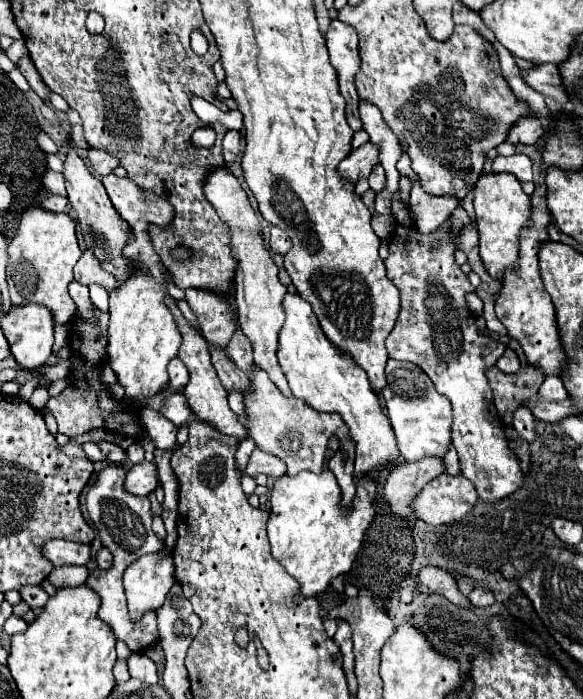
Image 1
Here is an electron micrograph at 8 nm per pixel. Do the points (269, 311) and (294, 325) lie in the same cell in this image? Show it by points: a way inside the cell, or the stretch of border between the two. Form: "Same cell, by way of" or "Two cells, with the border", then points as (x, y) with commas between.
Two cells, with the border (288, 294), (283, 298), (286, 320), (279, 334), (278, 359), (287, 377), (293, 397)

